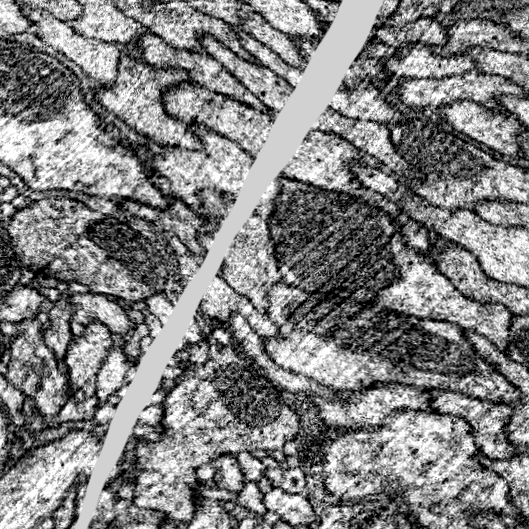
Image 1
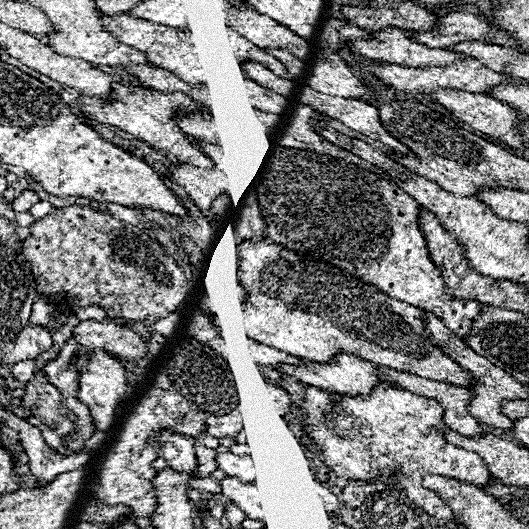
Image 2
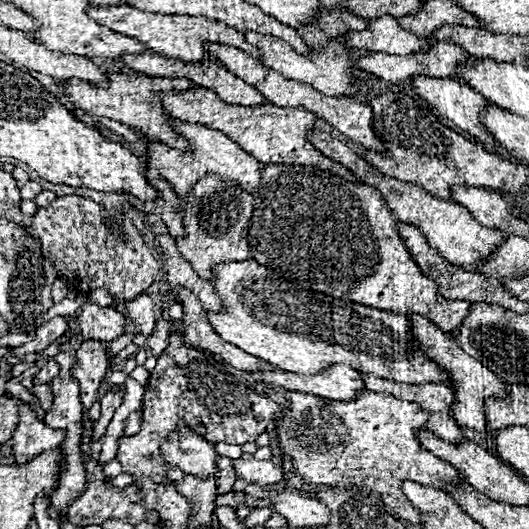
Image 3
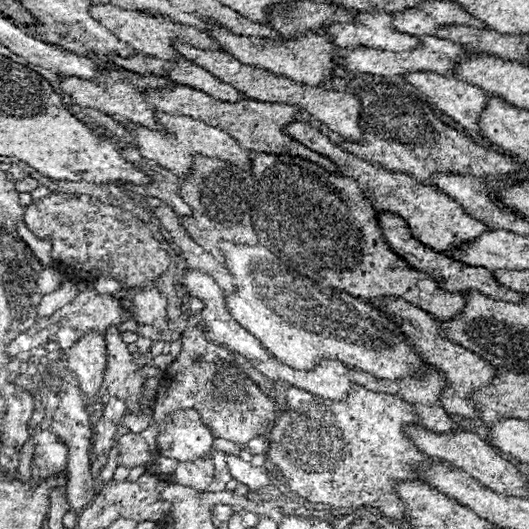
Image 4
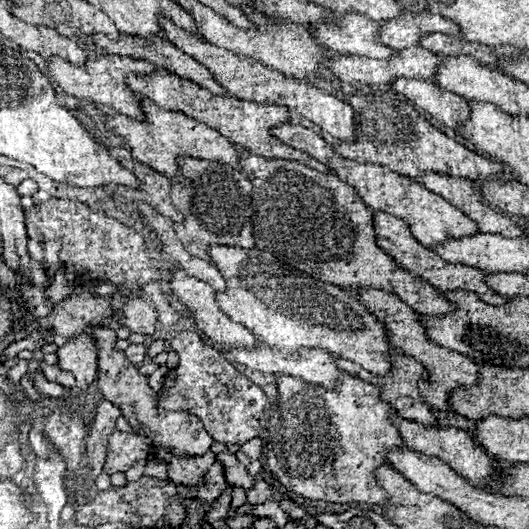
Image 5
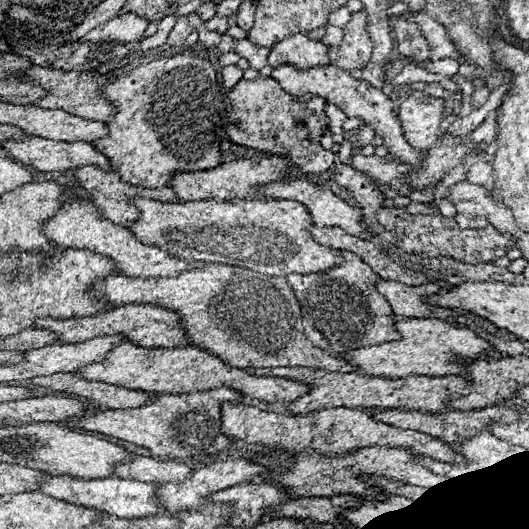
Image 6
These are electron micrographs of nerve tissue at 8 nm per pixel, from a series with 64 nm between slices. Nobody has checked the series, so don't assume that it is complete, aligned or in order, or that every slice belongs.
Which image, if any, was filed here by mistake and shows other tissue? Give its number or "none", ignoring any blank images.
none

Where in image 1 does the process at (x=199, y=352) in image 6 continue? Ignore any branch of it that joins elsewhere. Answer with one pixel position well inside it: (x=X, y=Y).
(x=516, y=255)

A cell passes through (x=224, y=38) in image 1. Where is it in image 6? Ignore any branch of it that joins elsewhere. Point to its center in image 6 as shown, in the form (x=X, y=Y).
(x=488, y=456)

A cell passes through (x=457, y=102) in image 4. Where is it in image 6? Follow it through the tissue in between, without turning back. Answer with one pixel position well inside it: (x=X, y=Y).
(x=142, y=468)

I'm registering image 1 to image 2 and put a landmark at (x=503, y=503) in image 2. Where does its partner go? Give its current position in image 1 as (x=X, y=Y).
(x=522, y=524)

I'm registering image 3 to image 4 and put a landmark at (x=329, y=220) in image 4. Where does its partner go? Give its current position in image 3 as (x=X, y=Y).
(x=340, y=226)

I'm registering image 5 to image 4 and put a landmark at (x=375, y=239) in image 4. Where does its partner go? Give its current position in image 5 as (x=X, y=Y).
(x=377, y=242)

